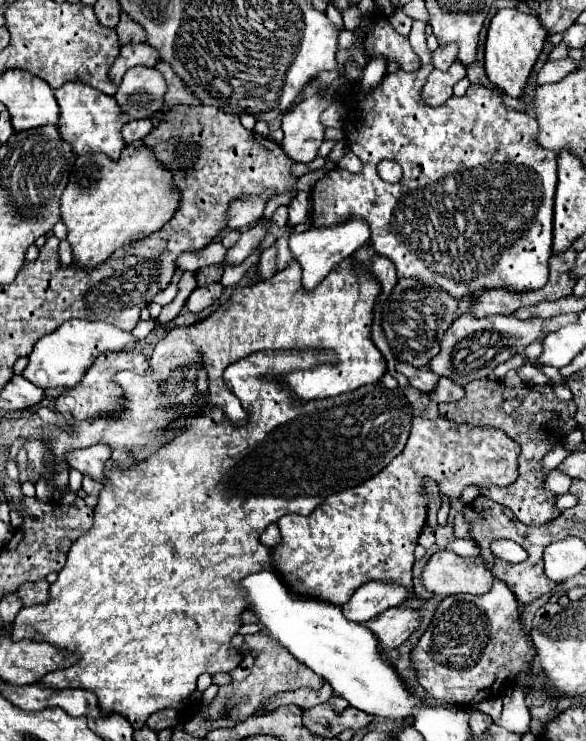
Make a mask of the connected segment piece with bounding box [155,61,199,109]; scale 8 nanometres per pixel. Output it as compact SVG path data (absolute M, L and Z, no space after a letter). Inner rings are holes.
M159 61L159 63L155 65L155 69L161 71L163 77L165 77L165 81L167 81L167 91L165 91L165 97L163 97L163 107L165 107L165 109L167 109L167 107L173 107L173 105L177 105L177 103L185 103L185 105L197 105L197 103L199 103L199 101L193 99L193 95L187 91L187 87L183 87L181 79L173 73L171 65Z

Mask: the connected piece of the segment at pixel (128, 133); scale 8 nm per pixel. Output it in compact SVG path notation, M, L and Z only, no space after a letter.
M137 119L137 121L129 121L129 123L121 129L121 133L123 133L125 143L133 143L133 141L143 139L151 129L153 129L153 123L151 123L149 119Z

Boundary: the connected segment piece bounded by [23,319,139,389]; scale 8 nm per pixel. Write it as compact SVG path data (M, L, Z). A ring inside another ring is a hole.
M69 319L61 327L57 327L53 333L41 337L35 343L33 353L29 355L29 363L23 371L23 377L41 389L73 387L81 381L85 369L91 365L91 361L99 353L103 353L103 351L129 351L129 349L135 349L137 343L139 343L139 339L133 333L121 331L111 323Z

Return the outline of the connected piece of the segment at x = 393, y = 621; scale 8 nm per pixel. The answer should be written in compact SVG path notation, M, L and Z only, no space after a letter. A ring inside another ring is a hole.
M401 607L387 609L379 617L365 623L365 627L373 631L373 635L377 637L379 649L383 651L399 647L415 631L417 625L419 625L419 611Z

